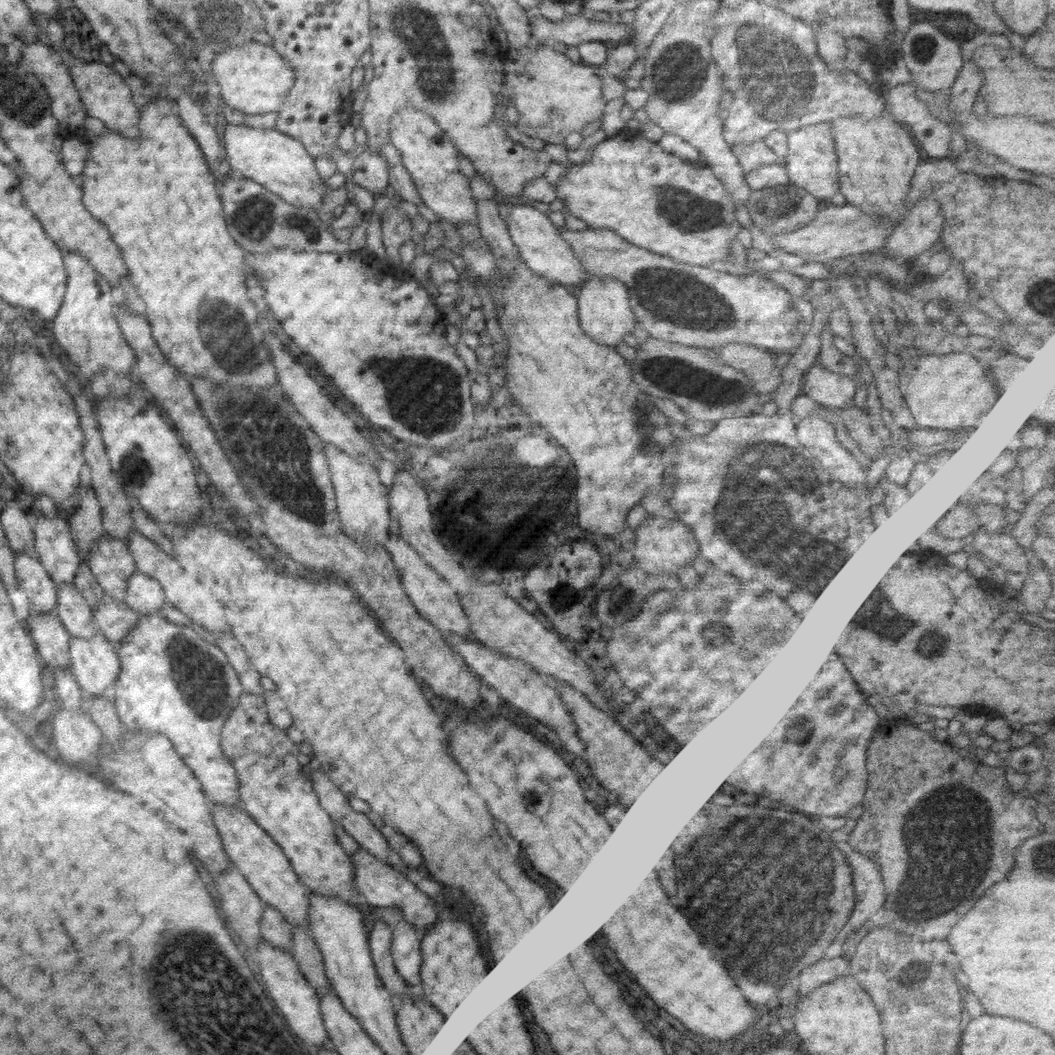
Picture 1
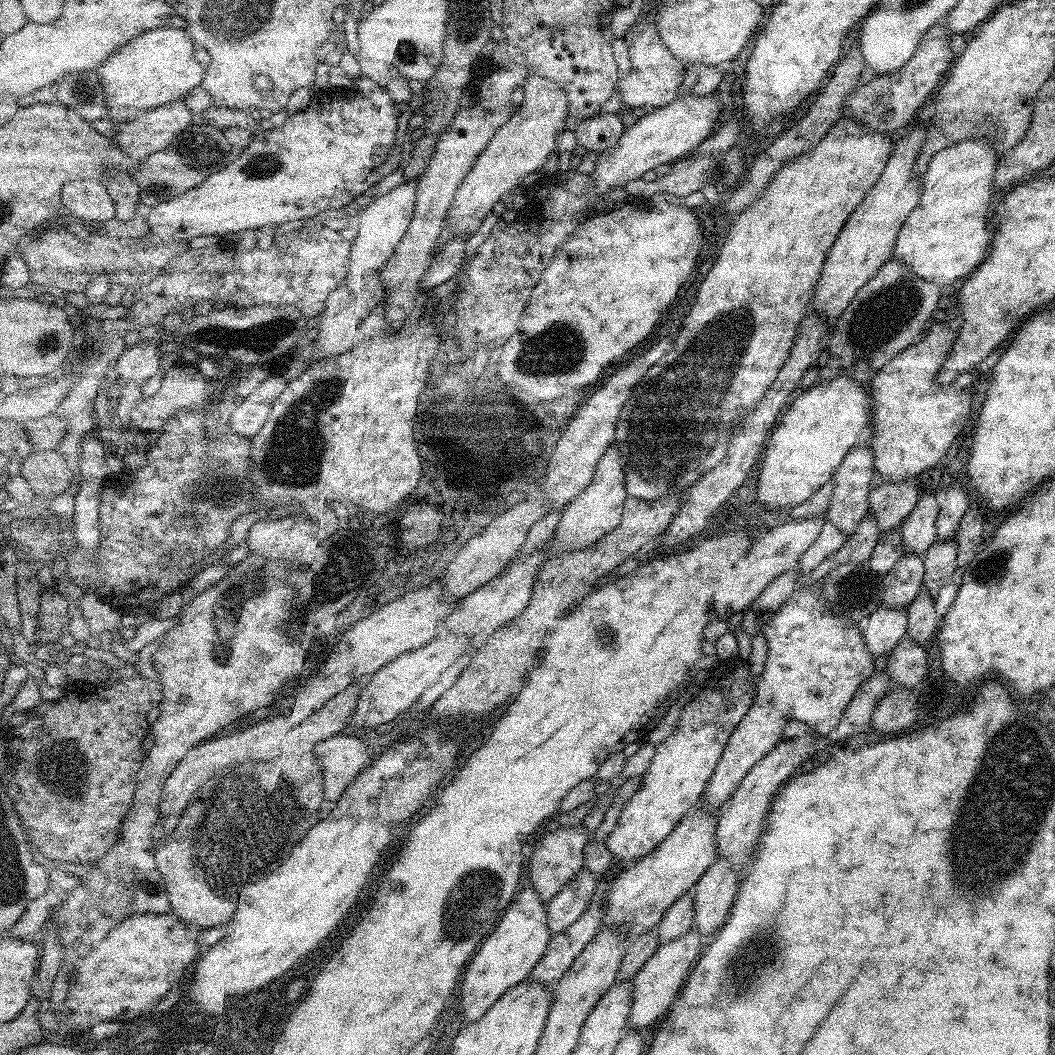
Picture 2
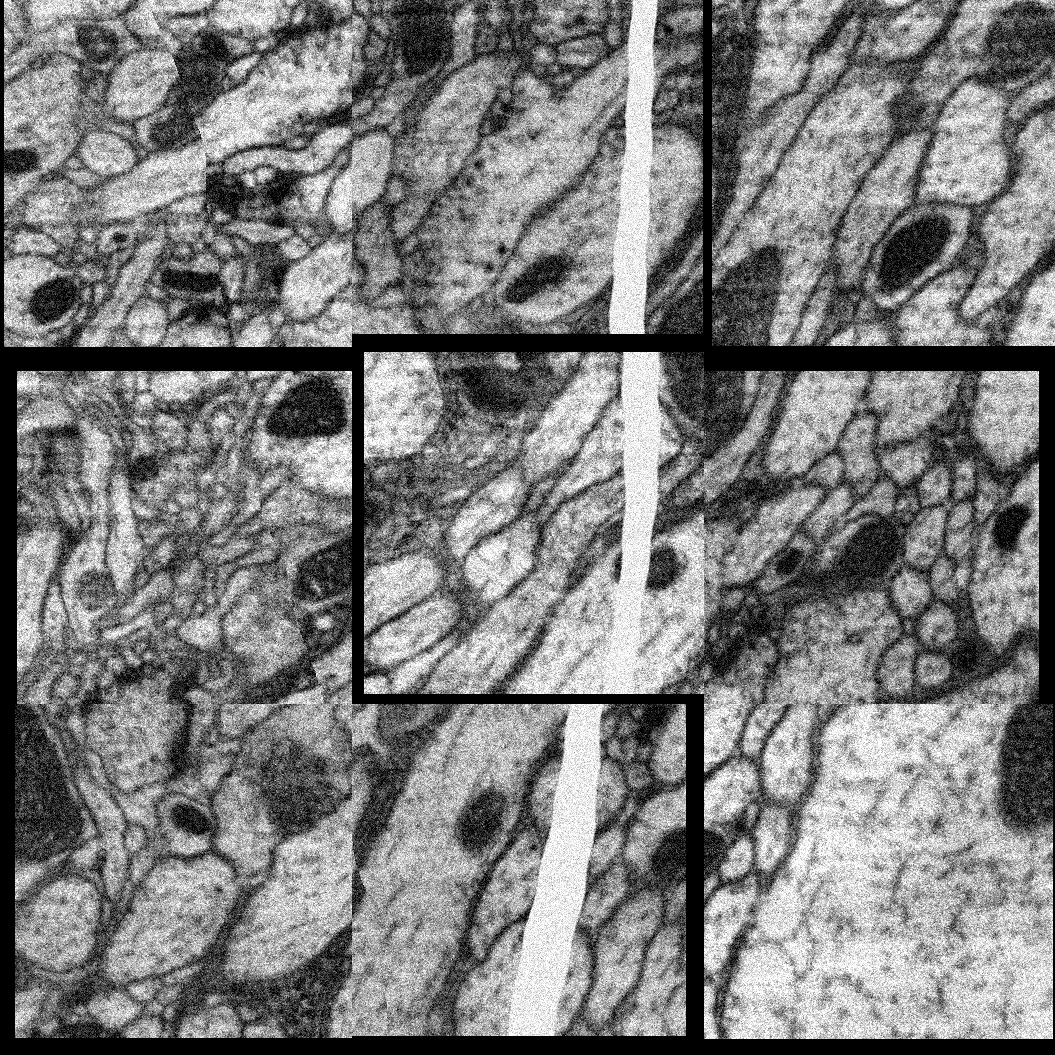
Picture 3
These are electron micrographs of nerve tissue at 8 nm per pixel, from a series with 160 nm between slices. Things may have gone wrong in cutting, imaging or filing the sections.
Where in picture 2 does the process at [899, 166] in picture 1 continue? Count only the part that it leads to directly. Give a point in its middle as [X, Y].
[159, 67]

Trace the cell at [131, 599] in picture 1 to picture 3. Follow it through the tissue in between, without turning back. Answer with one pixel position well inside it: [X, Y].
[840, 500]

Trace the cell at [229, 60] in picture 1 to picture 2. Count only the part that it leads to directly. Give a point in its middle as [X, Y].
[704, 21]

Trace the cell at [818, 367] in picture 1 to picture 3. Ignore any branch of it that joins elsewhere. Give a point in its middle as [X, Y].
[147, 324]

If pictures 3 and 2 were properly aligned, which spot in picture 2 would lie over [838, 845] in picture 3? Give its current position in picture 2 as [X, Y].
[768, 934]

